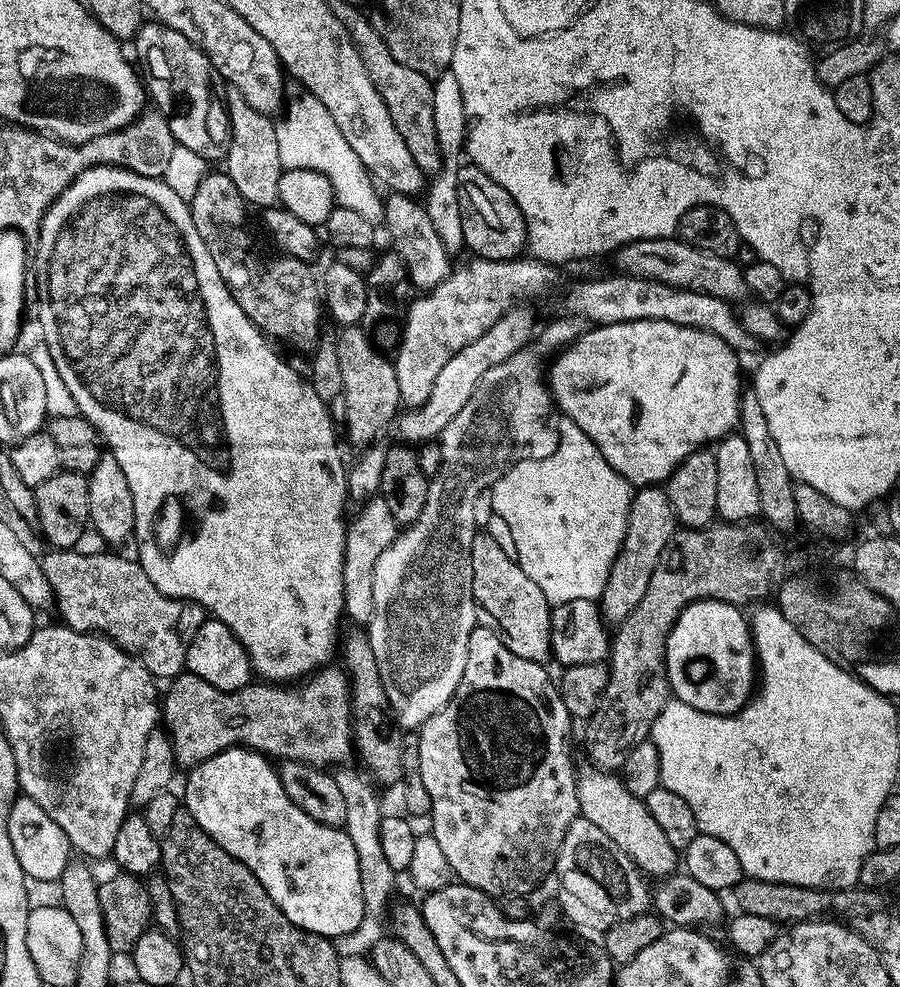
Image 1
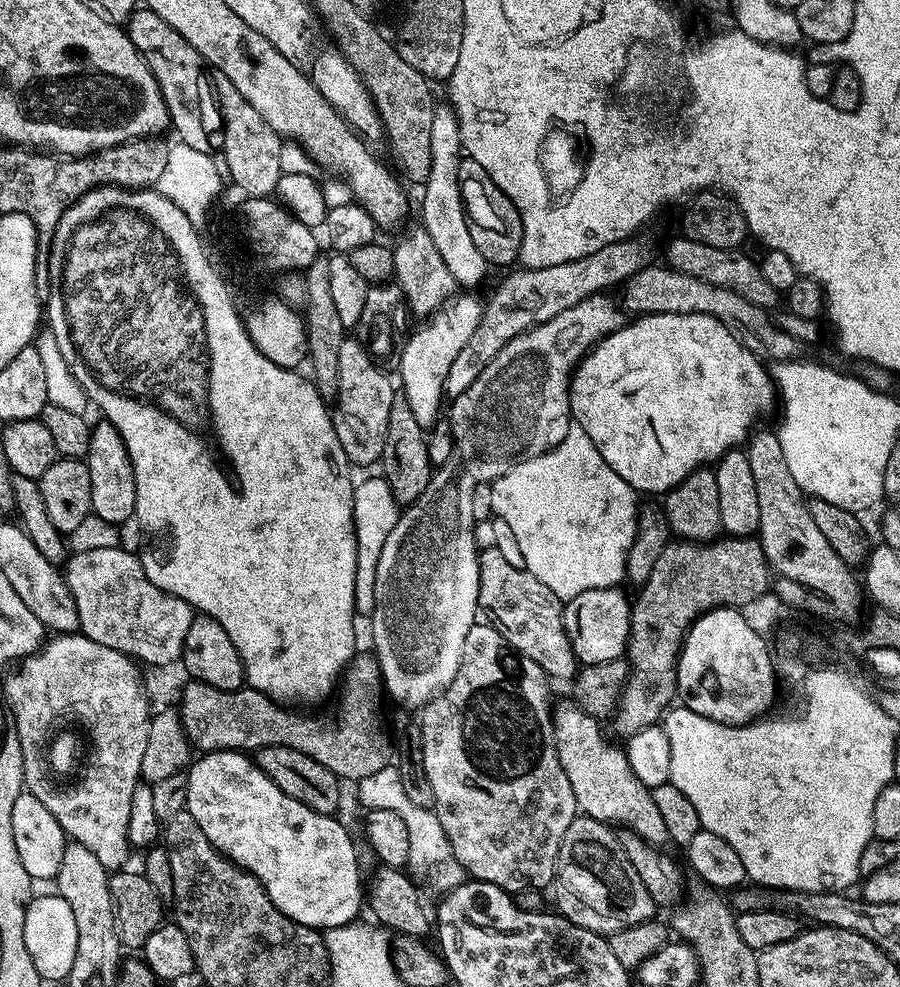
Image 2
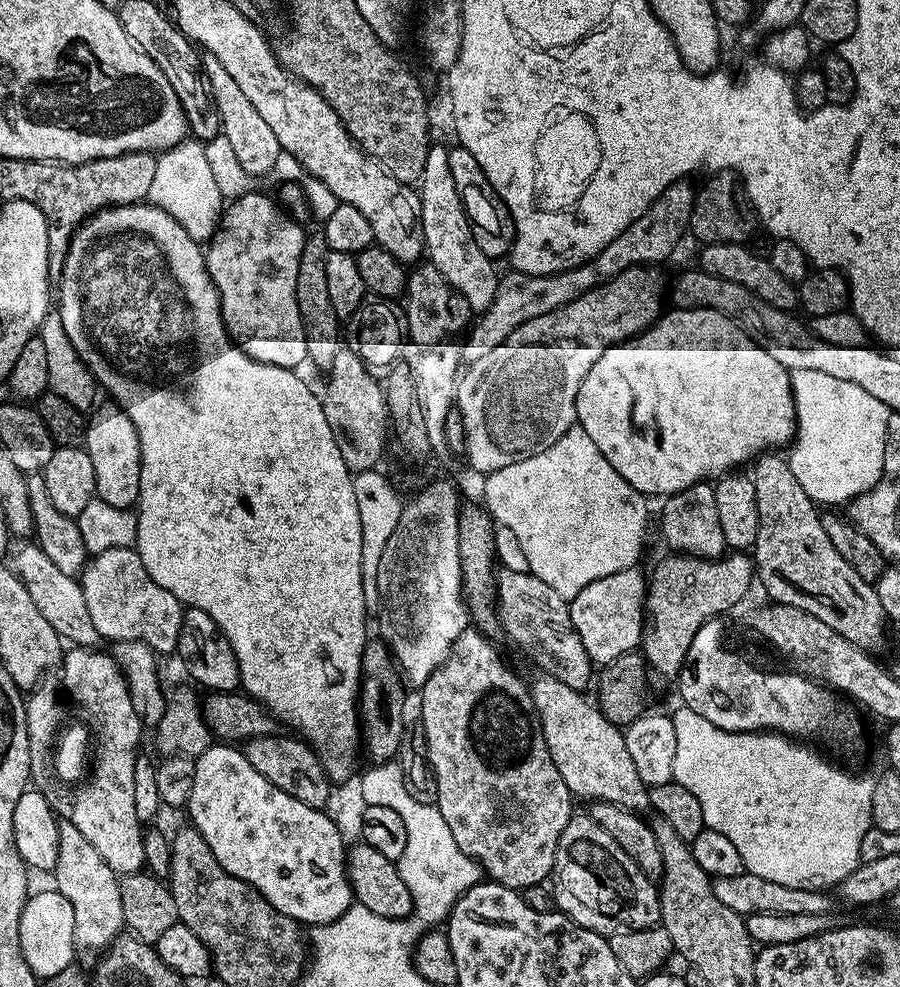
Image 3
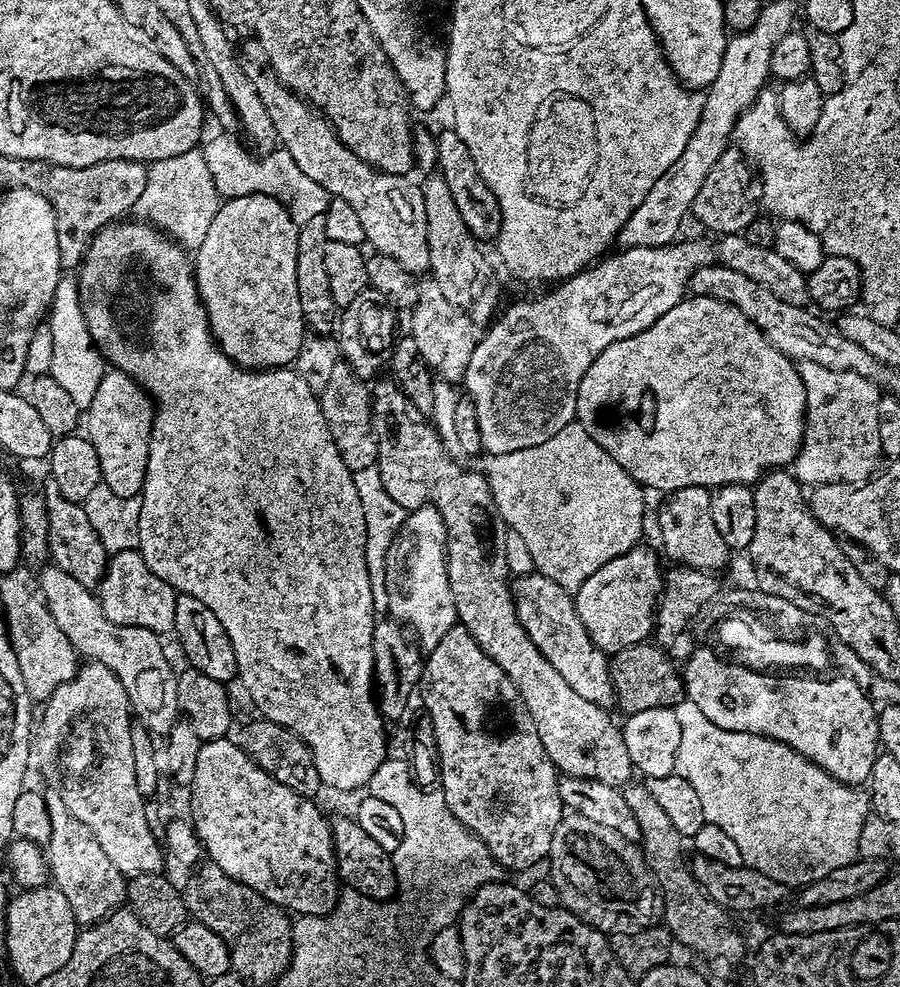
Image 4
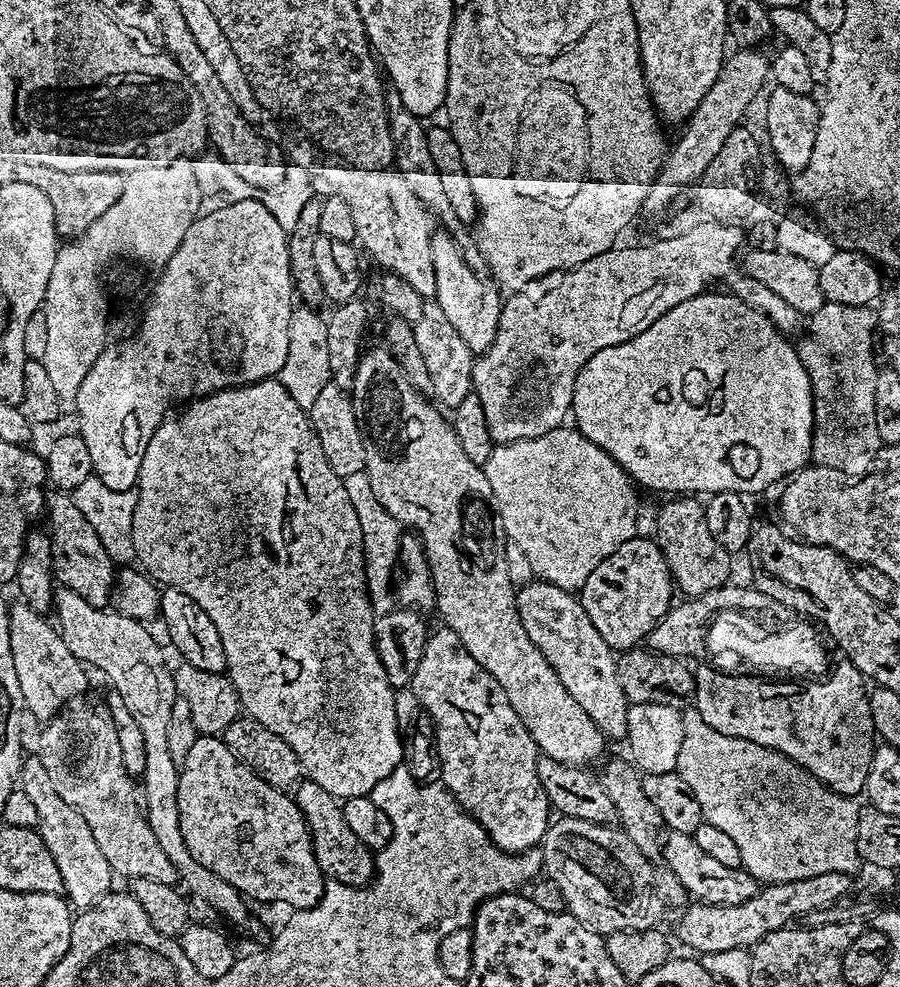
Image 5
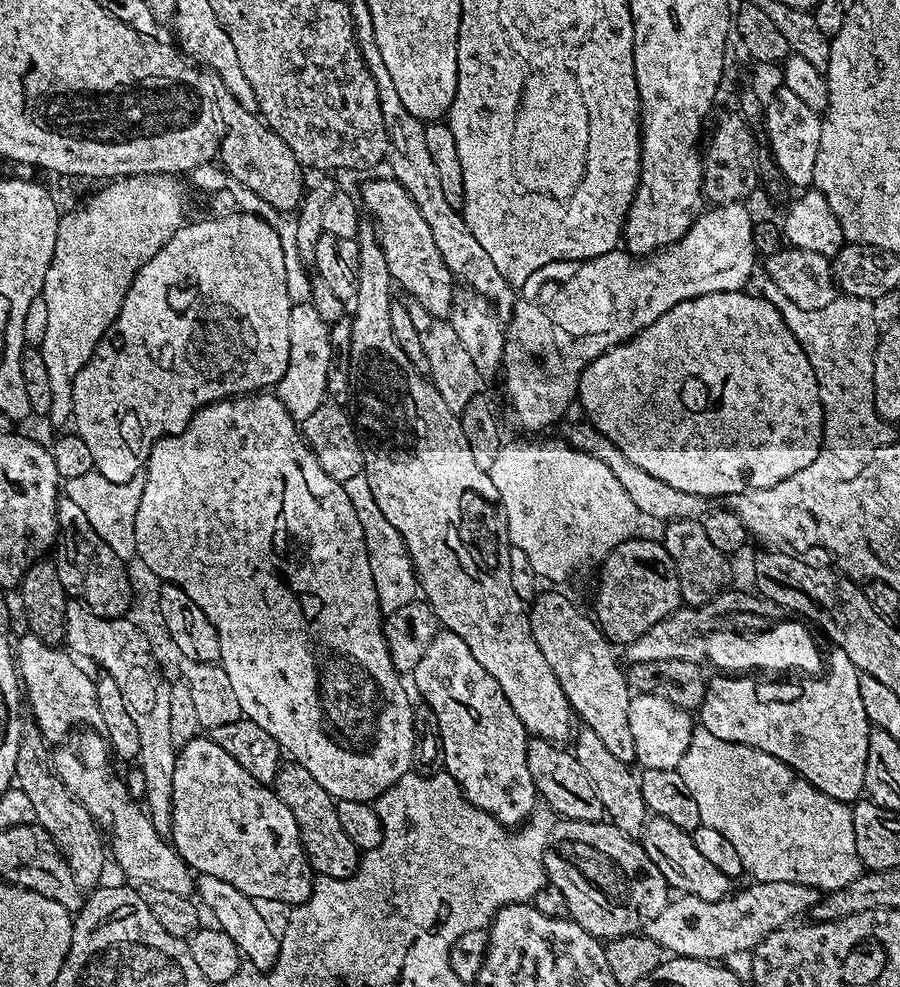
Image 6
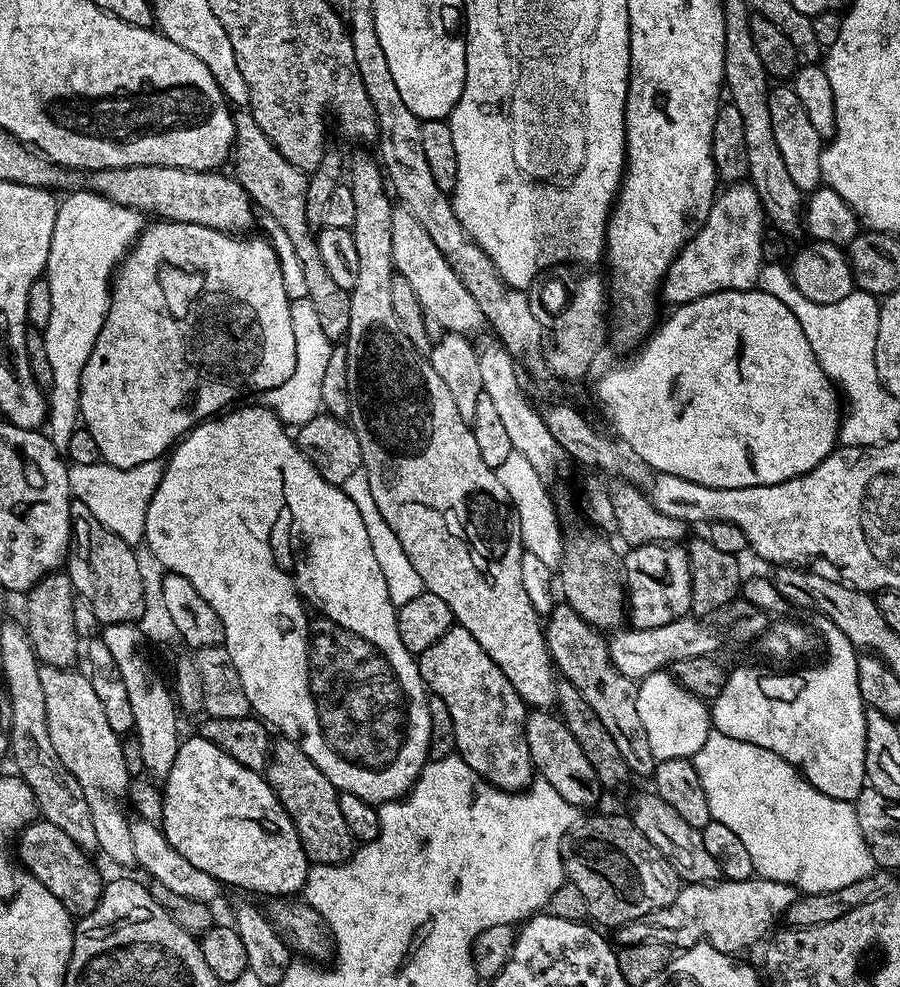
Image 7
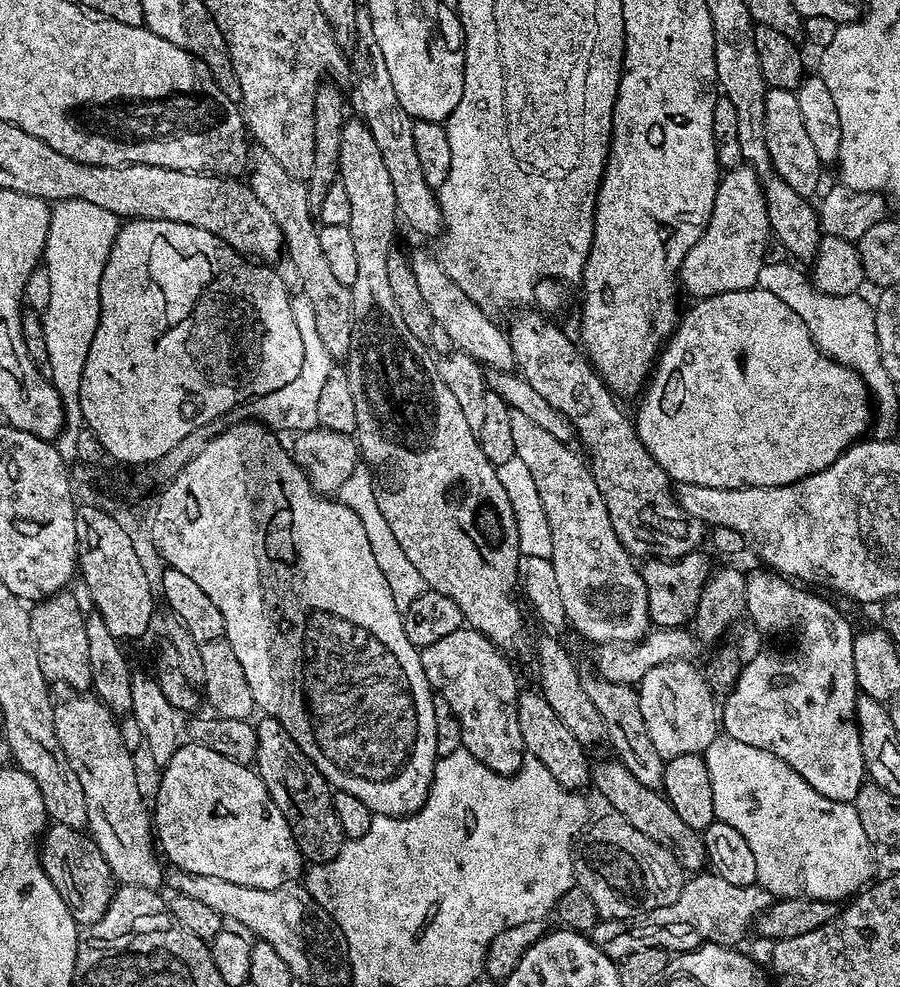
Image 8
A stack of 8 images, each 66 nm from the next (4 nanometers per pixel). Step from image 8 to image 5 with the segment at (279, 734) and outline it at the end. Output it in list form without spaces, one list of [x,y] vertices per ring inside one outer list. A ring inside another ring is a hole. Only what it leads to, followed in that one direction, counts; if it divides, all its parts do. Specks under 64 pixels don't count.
[[[311,778],[301,779],[295,785],[294,799],[308,817],[316,854],[325,877],[351,888],[367,888],[377,873],[378,860],[373,849],[368,848],[366,842],[362,842],[362,838],[358,838],[358,834],[354,834],[346,822],[341,801],[322,790],[322,786],[318,786]]]

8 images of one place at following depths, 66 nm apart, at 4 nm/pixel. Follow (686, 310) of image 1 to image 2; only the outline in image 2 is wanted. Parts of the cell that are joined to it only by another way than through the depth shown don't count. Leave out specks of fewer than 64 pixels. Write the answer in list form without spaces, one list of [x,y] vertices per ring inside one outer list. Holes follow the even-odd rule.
[[[649,266],[625,280],[622,291],[622,308],[625,313],[636,312],[632,314],[637,317],[654,314],[706,314],[718,318],[718,322],[727,326],[743,342],[745,348],[765,362],[783,362],[797,355],[798,341],[786,334],[786,330],[779,328],[765,309],[759,308],[754,302],[746,302],[746,298],[742,298],[742,294],[734,294],[734,290],[702,282],[702,278],[682,274],[667,266]]]

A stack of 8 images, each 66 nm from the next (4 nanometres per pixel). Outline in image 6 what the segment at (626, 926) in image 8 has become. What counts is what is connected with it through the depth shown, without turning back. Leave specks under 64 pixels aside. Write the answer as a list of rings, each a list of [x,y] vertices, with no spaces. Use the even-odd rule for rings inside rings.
[[[752,882],[749,888],[733,891],[731,895],[722,901],[707,901],[706,898],[680,894],[673,899],[648,923],[646,934],[657,940],[669,953],[676,956],[689,956],[695,960],[711,960],[724,962],[727,956],[736,956],[739,952],[751,953],[757,948],[774,930],[789,927],[793,922],[799,921],[803,914],[811,913],[813,906],[821,898],[821,889],[812,888],[802,882]]]

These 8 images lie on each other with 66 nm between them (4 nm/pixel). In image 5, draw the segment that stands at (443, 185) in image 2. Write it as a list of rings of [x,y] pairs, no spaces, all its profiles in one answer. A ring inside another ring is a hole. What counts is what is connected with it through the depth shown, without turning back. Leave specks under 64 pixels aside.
[[[436,230],[432,233],[432,253],[434,254],[434,276],[436,294],[434,303],[441,308],[443,319],[446,319],[462,334],[466,346],[473,354],[487,352],[498,334],[500,310],[502,307],[501,289],[491,279],[483,280],[477,269],[471,268],[464,257],[464,248],[456,245],[447,231]]]

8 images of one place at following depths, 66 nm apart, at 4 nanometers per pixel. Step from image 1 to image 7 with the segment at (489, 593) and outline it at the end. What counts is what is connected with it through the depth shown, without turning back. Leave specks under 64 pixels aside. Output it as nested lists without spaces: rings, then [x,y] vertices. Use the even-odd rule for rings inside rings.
[[[567,602],[557,603],[548,613],[543,629],[544,641],[548,644],[548,652],[559,675],[569,680],[578,694],[582,694],[586,706],[590,706],[590,710],[598,714],[598,722],[602,722],[602,726],[606,726],[610,733],[610,738],[614,738],[614,746],[618,746],[618,754],[622,754],[629,773],[636,775],[637,772],[644,778],[651,777],[658,762],[650,750],[646,729],[638,719],[638,684],[615,668],[608,653],[609,641],[600,637],[603,635],[585,622]]]

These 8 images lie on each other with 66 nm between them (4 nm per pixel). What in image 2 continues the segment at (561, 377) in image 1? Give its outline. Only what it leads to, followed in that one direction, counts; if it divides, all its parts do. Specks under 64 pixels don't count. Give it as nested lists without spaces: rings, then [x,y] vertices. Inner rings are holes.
[[[654,314],[633,321],[596,343],[580,361],[568,386],[572,420],[590,434],[598,454],[606,458],[614,474],[625,480],[633,493],[666,494],[696,468],[719,460],[731,448],[741,447],[753,431],[752,423],[777,403],[778,393],[765,361],[745,348],[718,318]]]

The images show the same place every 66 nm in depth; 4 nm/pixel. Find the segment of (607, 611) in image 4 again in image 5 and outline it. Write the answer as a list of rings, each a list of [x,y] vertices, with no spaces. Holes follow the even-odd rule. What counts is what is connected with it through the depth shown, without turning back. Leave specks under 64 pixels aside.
[[[637,534],[622,542],[610,558],[596,567],[578,595],[586,614],[590,614],[590,622],[594,622],[594,630],[602,634],[612,649],[627,650],[647,641],[656,624],[672,608],[672,592],[674,581],[662,550],[655,539],[648,537],[647,540],[643,534]]]

